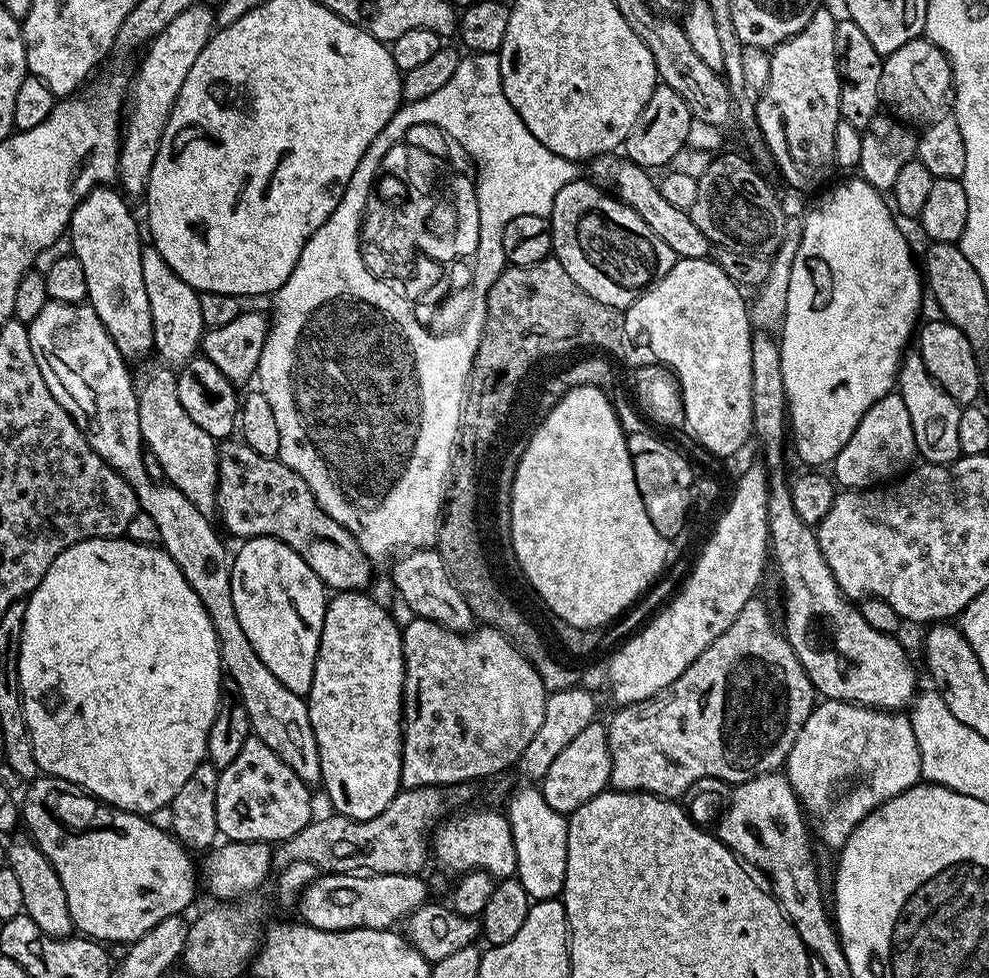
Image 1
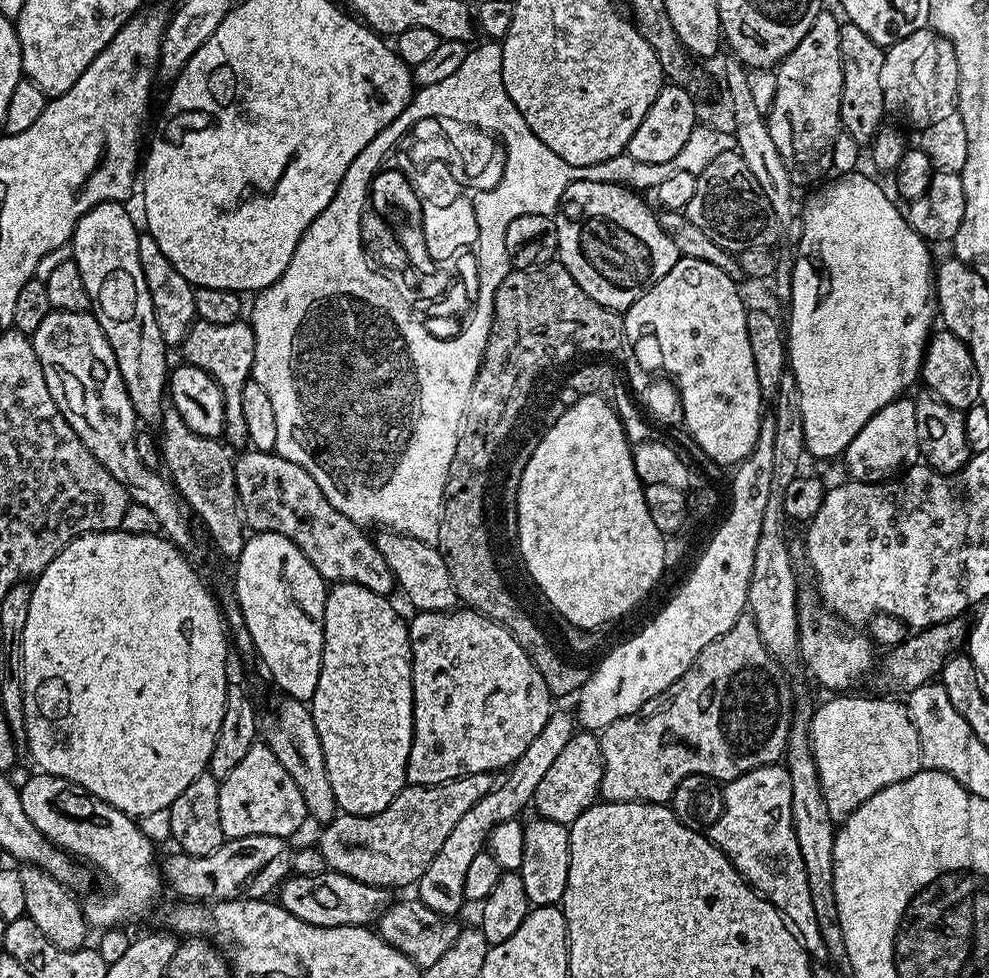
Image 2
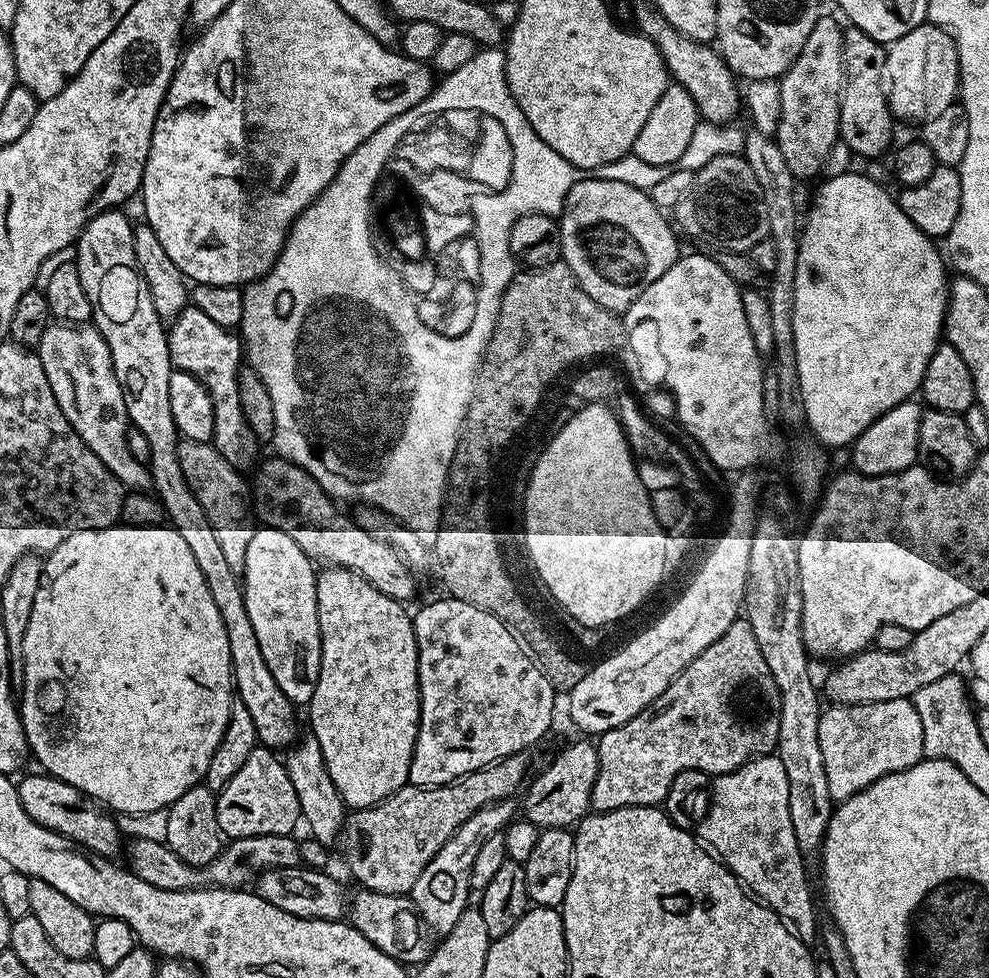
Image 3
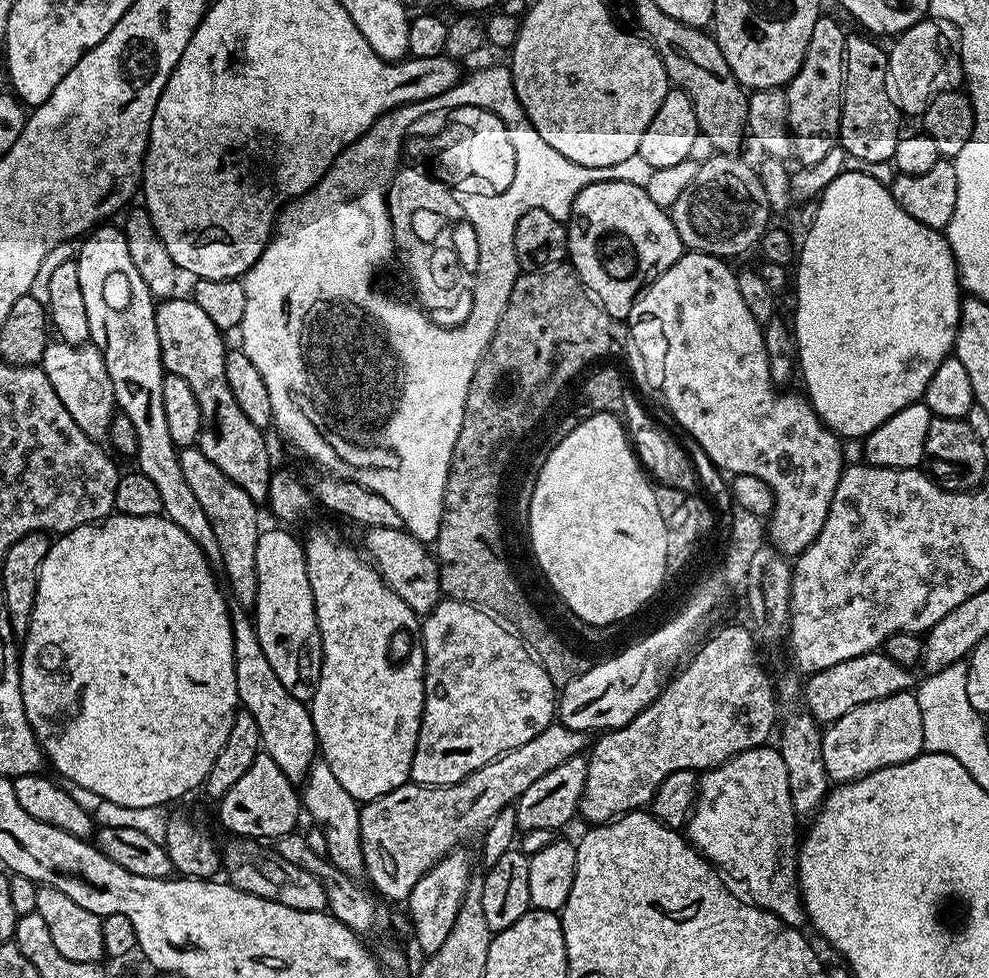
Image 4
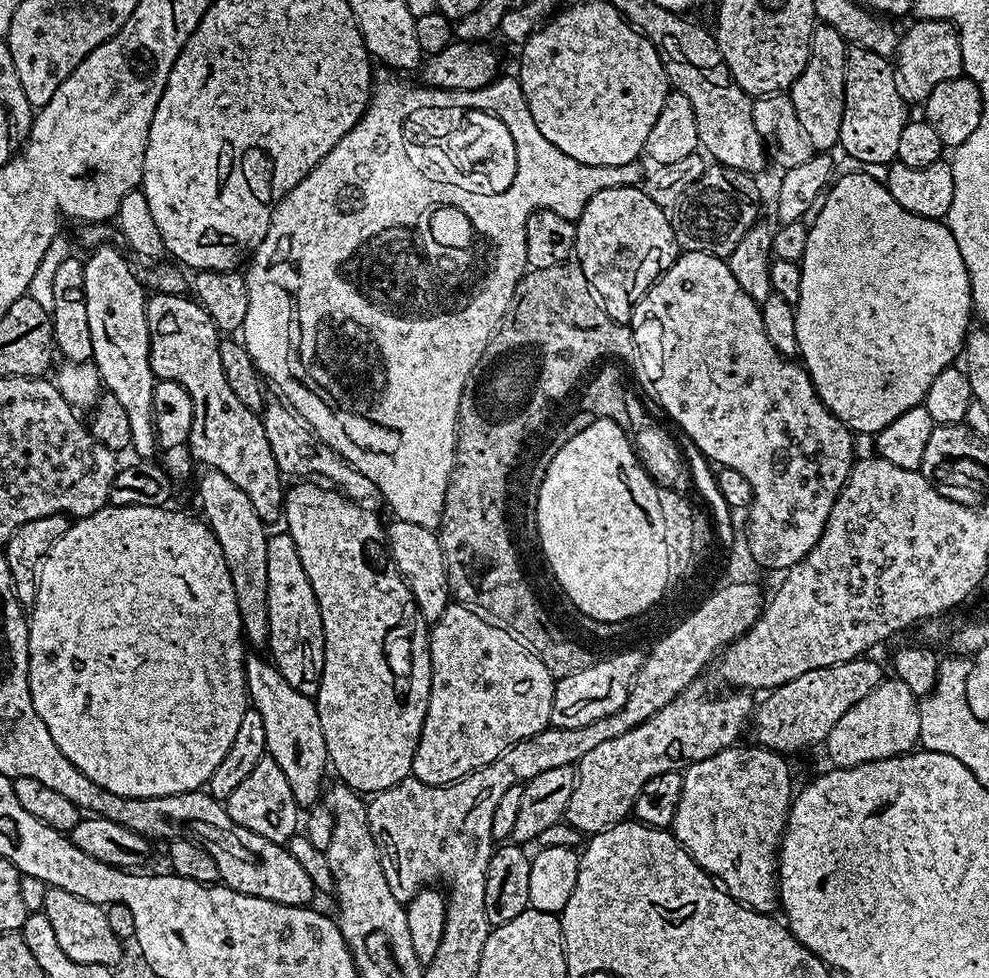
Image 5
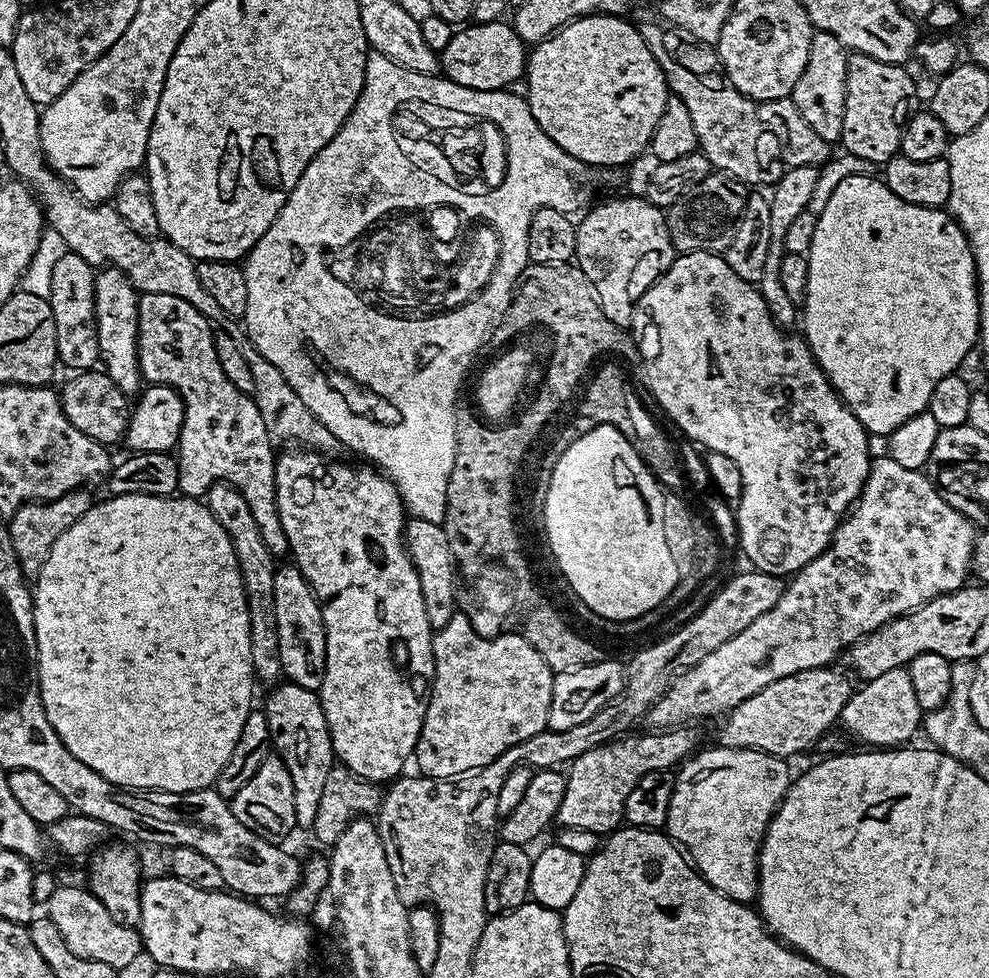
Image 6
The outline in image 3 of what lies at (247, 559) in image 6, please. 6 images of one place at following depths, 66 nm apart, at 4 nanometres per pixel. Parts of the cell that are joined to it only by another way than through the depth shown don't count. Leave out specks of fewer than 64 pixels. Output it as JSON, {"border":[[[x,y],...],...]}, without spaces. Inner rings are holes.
{"border":[[[181,439],[178,446],[178,466],[182,466],[182,474],[186,474],[186,482],[190,490],[194,490],[194,498],[206,510],[206,518],[210,518],[210,527],[218,537],[218,543],[230,570],[243,573],[246,566],[246,550],[250,547],[250,538],[254,531],[254,504],[250,499],[250,484],[243,480],[241,469],[235,468],[223,457],[212,442],[203,444],[193,440]]]}

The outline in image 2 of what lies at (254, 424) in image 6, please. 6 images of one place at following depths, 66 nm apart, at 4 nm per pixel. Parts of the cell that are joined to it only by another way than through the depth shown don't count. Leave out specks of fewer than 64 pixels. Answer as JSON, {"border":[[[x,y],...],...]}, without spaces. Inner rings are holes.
{"border":[[[197,319],[186,334],[182,351],[184,351],[183,359],[187,363],[206,370],[206,374],[210,374],[210,378],[214,378],[214,382],[218,382],[218,386],[224,391],[223,439],[233,449],[243,449],[248,444],[248,435],[246,418],[243,416],[242,386],[246,386],[246,382],[250,379],[254,362],[254,330],[251,323],[238,319],[226,326],[214,326],[210,322]]]}

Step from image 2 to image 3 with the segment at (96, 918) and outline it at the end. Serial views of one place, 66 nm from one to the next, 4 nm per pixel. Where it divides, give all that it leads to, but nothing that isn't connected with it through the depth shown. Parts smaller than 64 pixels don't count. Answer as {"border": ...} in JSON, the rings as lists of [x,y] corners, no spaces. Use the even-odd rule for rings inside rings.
{"border":[[[39,775],[28,776],[16,784],[22,810],[26,810],[34,822],[62,834],[73,844],[83,846],[97,856],[115,857],[115,852],[122,848],[122,835],[117,821],[97,801],[85,796],[74,786],[62,782],[57,776]]]}

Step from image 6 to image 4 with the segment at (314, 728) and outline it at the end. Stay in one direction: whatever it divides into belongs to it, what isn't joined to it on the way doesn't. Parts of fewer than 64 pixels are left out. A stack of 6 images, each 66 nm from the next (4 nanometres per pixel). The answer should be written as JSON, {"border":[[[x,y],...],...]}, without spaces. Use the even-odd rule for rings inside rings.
{"border":[[[236,606],[231,609],[230,615],[234,638],[234,670],[243,711],[254,714],[254,722],[258,722],[260,731],[260,742],[267,756],[278,762],[282,774],[286,774],[293,785],[303,785],[308,779],[308,772],[318,760],[316,731],[309,705],[294,698],[294,694],[290,694],[290,690],[278,682],[278,674],[270,670],[270,662],[266,662],[266,654],[262,654],[249,609]]]}

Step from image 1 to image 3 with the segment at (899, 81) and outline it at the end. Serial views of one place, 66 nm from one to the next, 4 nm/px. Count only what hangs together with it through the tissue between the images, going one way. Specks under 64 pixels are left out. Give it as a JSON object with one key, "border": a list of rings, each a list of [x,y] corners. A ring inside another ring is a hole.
{"border":[[[925,22],[904,34],[890,44],[887,52],[885,81],[888,93],[888,106],[897,121],[926,122],[938,118],[947,106],[955,103],[960,87],[960,55],[957,52],[955,36],[937,24]]]}

